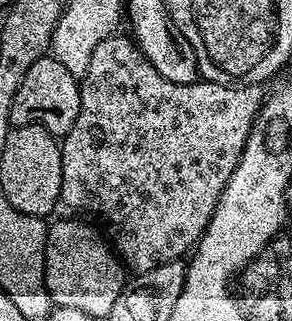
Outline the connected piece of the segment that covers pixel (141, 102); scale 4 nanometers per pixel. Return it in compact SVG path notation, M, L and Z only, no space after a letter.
M116 33L110 35L105 41L101 41L101 45L97 45L97 49L93 49L93 57L89 60L89 69L81 77L77 121L73 121L73 129L69 129L69 133L62 136L61 139L63 149L61 153L61 173L63 174L61 199L64 204L67 202L75 210L72 212L83 213L79 211L88 211L89 214L96 215L107 226L108 232L106 231L106 234L113 240L114 250L120 260L130 270L132 267L132 272L142 273L171 263L174 259L183 259L198 244L204 229L207 228L213 217L215 207L219 204L219 198L229 181L229 177L233 177L233 169L237 169L237 165L241 161L241 153L247 144L251 127L259 115L259 110L263 107L265 91L258 83L232 85L229 83L208 83L206 81L196 81L194 83L169 81L169 77L165 77L157 69L153 69L153 65L149 63L145 53L141 53L141 49L134 38L124 35Z

